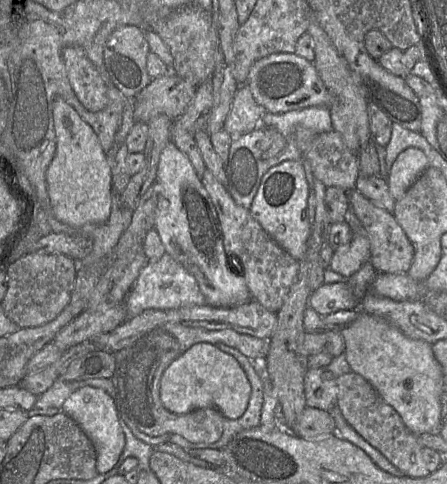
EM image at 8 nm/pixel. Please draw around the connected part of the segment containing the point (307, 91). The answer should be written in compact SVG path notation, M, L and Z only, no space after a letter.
M274 53L257 60L250 68L246 84L255 101L266 112L274 114L312 106L328 108L332 102L332 96L314 64L295 53Z

